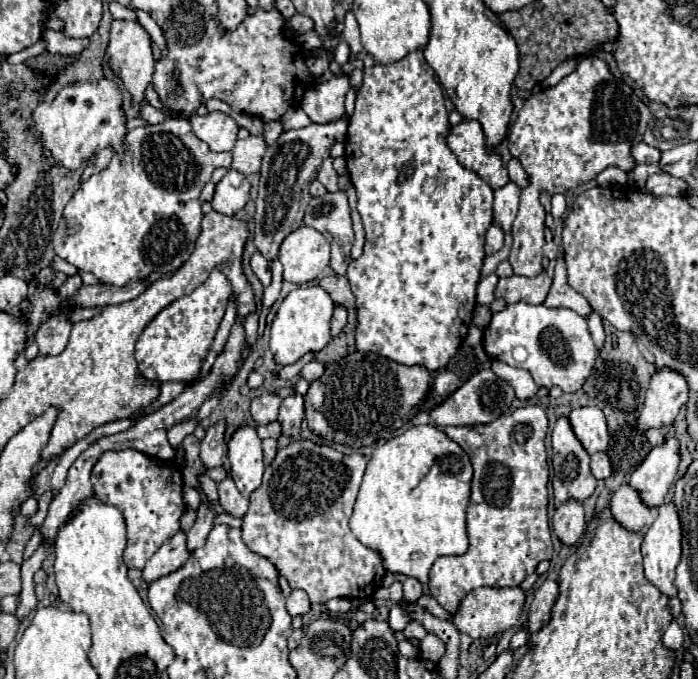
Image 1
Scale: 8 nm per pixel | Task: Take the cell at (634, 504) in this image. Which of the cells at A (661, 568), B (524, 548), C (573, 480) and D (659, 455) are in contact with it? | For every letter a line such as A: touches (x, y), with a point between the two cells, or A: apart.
A: touches (652, 522)
B: apart
C: apart
D: touches (639, 496)

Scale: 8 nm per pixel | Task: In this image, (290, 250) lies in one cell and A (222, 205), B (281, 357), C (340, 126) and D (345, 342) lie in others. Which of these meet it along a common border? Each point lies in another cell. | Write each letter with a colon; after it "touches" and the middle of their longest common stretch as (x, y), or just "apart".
A: apart
B: touches (305, 283)
C: touches (285, 238)
D: apart

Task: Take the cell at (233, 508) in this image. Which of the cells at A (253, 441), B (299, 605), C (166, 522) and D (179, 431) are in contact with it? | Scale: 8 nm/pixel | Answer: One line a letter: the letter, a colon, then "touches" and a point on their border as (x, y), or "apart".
A: touches (237, 487)
B: apart
C: apart
D: apart

